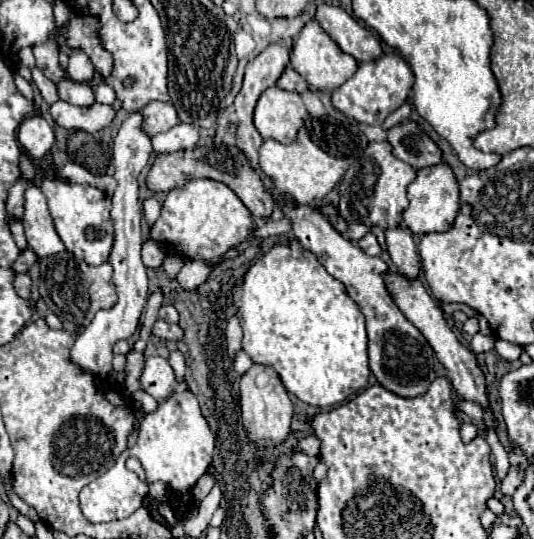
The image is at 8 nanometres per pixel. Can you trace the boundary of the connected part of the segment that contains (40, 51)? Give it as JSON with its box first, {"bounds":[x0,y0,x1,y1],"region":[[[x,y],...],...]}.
{"bounds":[33,38,71,84],"region":[[[53,38],[47,42],[41,42],[39,46],[33,46],[33,54],[37,60],[37,68],[55,84],[59,84],[63,78],[71,80],[69,72],[59,64],[59,46]]]}

